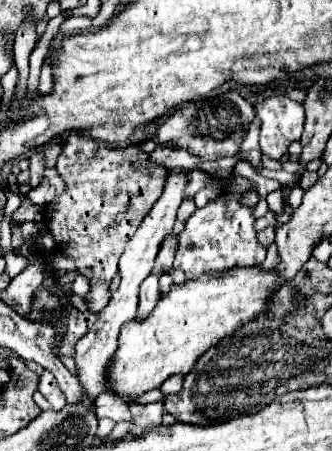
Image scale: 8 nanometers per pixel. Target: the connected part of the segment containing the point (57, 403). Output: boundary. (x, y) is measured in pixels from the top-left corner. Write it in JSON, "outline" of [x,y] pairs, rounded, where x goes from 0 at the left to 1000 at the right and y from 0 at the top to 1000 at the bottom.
{"outline":[[[130,823],[123,840],[117,840],[117,871],[154,894],[154,902],[166,911],[196,902],[196,876],[178,867],[178,854],[172,854],[166,836],[154,831],[154,823]]]}

